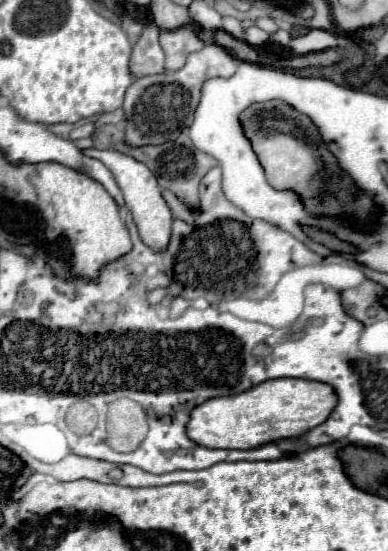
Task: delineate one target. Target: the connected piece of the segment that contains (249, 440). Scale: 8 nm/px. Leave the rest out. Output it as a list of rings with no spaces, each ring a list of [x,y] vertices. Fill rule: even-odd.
[[[280,378],[262,382],[242,394],[210,398],[192,410],[188,436],[206,448],[256,448],[280,438],[300,436],[322,424],[336,406],[336,394],[328,384]]]

